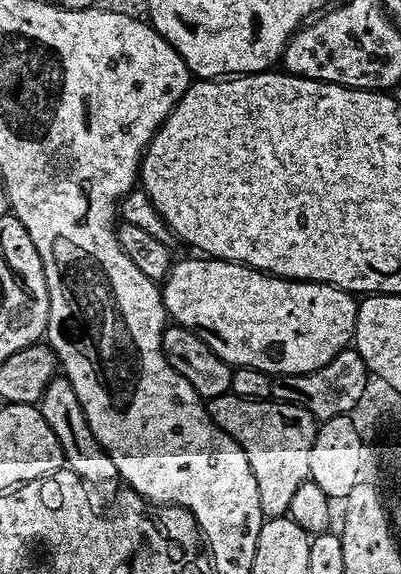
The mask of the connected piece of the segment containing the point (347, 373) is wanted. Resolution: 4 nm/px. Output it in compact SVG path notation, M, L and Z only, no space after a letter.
M345 349L334 357L322 369L314 369L310 373L290 373L277 375L272 381L272 399L278 403L298 405L311 413L317 421L333 419L339 415L347 415L358 405L362 393L366 390L366 381L370 372L366 361L355 349Z

